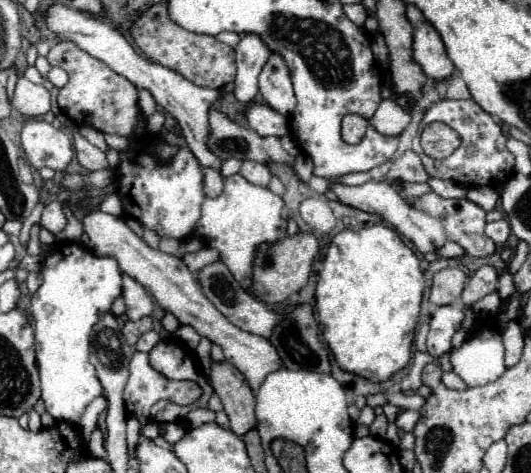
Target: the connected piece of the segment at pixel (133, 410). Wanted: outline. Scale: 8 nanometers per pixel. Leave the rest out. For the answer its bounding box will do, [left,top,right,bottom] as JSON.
[124,351,200,427]

